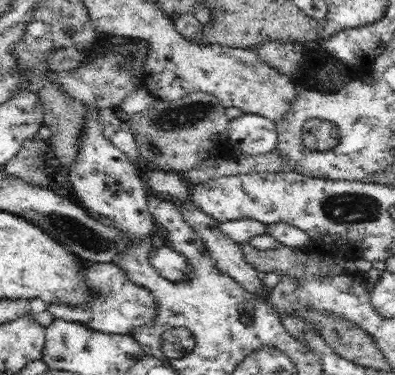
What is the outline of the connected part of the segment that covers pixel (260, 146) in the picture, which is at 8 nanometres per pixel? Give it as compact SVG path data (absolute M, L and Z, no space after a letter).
M243 113L230 120L229 143L245 154L267 154L277 146L277 128L273 121L260 114Z

